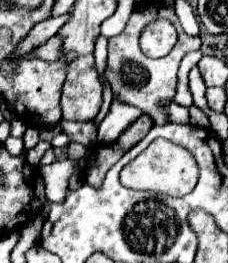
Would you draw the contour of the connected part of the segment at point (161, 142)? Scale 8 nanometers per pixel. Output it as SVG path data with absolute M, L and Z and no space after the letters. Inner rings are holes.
M156 138L136 159L132 159L120 173L124 187L140 191L156 191L170 197L182 197L190 193L199 178L199 169L192 153L172 141Z

